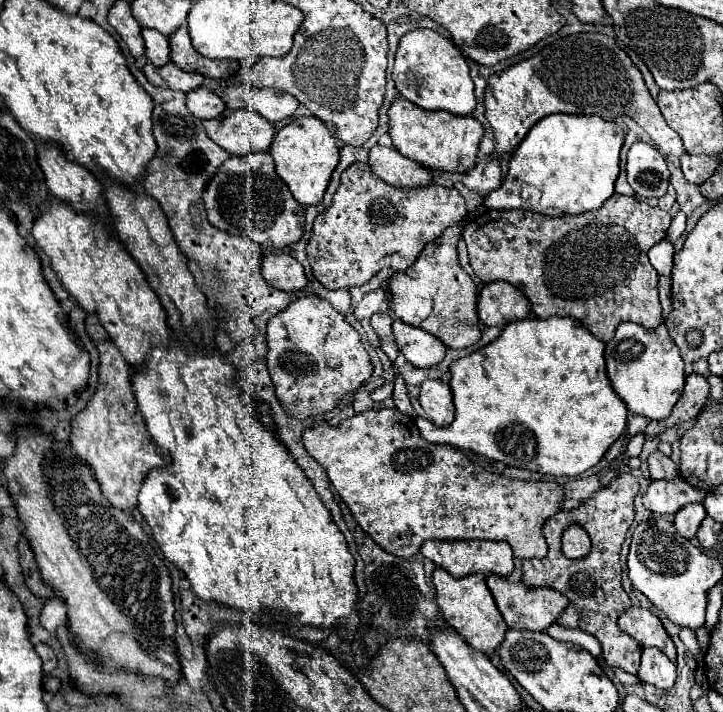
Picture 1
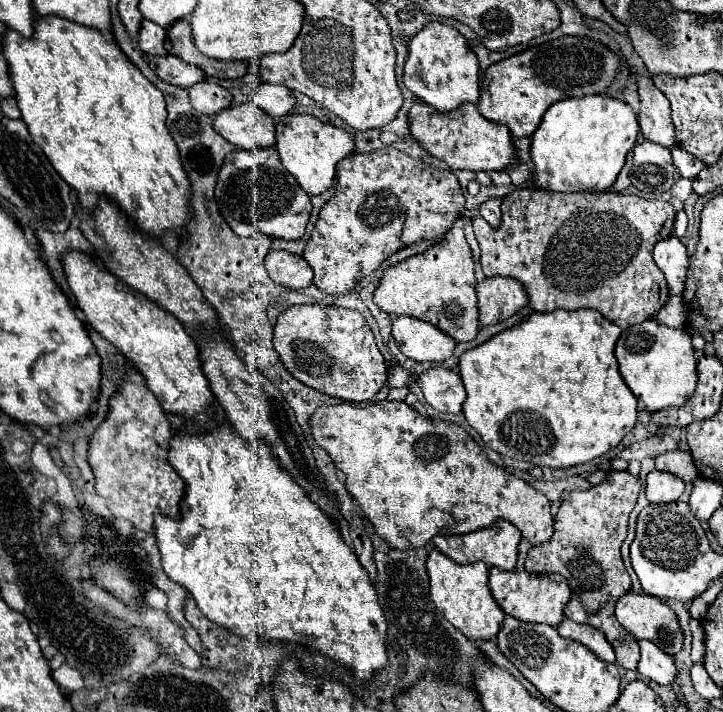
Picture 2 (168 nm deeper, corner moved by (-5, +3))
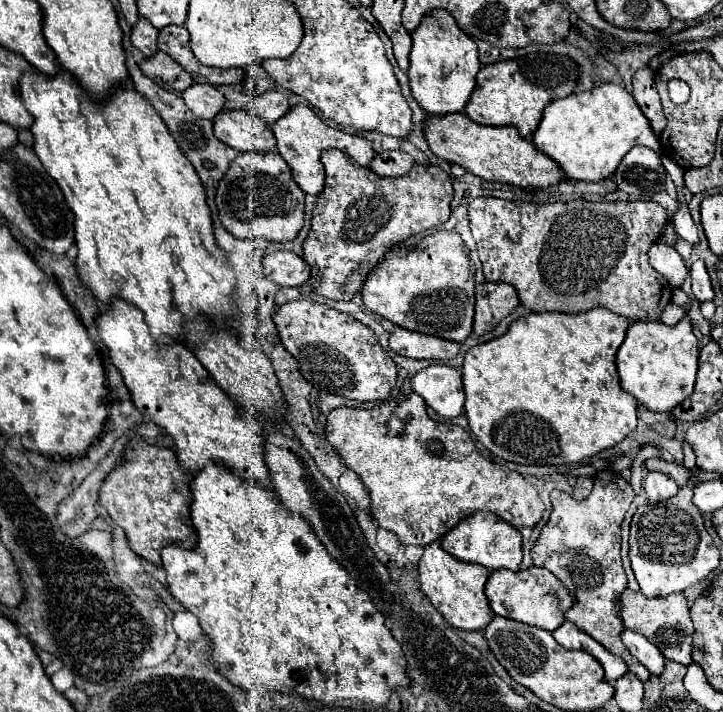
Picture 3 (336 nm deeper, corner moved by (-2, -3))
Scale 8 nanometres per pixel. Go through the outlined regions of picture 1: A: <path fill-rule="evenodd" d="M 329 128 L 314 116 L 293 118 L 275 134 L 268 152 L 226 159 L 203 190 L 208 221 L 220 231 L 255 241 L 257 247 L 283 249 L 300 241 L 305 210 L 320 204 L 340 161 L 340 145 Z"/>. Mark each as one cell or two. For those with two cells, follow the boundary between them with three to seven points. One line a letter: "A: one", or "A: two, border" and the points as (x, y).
A: two, border (268, 151), (273, 160), (274, 171), (286, 184), (290, 193), (305, 208)

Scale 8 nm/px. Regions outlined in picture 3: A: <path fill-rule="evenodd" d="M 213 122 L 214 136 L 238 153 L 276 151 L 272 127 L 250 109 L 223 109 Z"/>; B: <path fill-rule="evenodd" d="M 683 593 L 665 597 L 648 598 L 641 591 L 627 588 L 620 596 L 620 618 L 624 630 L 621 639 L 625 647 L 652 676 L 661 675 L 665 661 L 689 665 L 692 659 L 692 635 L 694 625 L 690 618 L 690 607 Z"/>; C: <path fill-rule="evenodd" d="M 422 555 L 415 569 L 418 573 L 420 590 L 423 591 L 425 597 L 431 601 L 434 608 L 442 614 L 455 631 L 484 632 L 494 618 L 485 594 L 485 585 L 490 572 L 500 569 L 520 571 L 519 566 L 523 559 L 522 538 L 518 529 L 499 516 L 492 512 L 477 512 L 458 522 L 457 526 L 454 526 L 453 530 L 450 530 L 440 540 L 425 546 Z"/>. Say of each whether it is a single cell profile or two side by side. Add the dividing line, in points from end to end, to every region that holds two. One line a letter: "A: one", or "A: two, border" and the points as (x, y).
A: one
B: two, border (624, 629), (635, 630), (646, 637), (666, 660)
C: two, border (440, 540), (440, 547), (446, 553), (450, 553), (462, 561), (478, 563), (489, 572)

